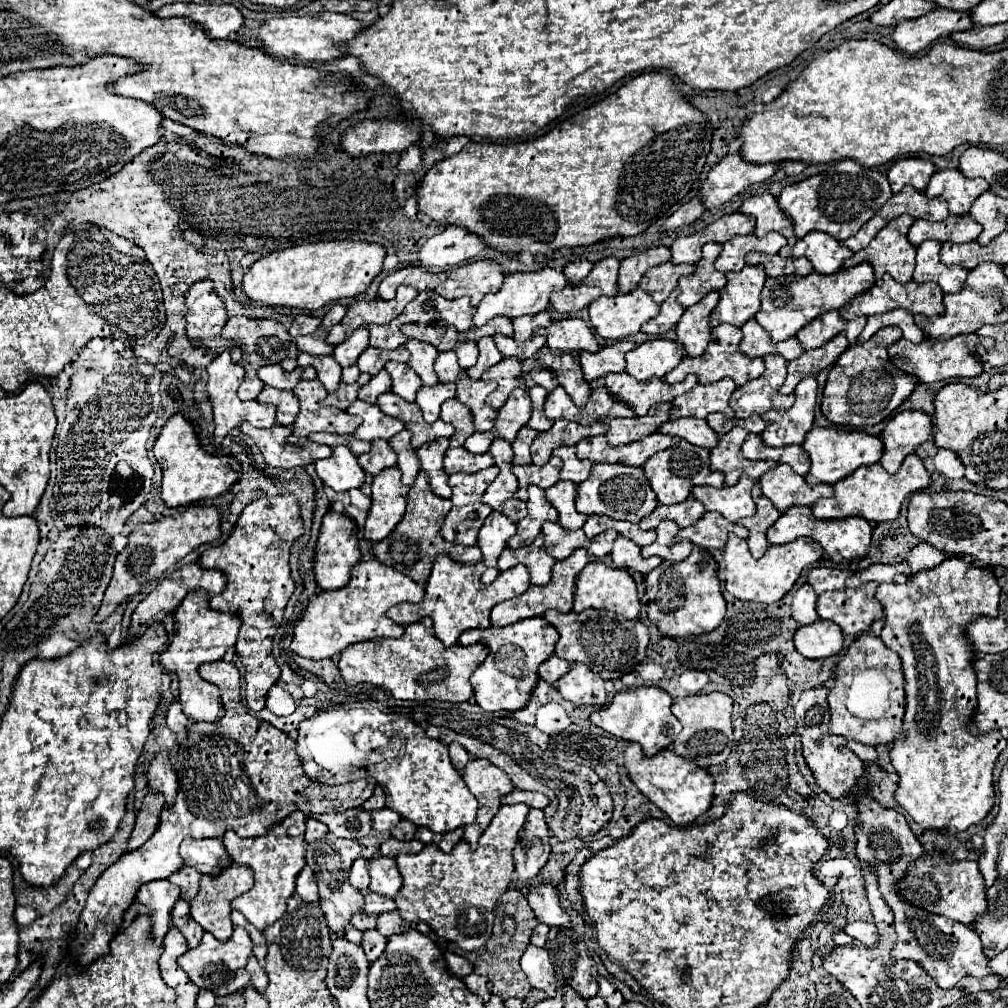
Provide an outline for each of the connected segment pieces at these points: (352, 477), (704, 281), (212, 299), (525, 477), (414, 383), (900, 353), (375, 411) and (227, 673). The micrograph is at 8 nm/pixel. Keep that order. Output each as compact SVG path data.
M335 447L329 459L315 463L319 479L333 491L349 491L361 487L365 471L359 467L357 457L347 447Z
M705 243L703 245L703 259L697 263L697 269L693 275L679 279L679 303L683 307L695 305L703 295L709 291L721 291L725 287L725 273L715 271L713 261L721 253L719 243Z
M209 279L193 283L187 291L187 337L195 347L209 349L219 355L231 347L229 341L221 337L221 329L227 323L227 313L223 299L215 293L213 283Z
M551 457L545 465L527 465L527 467L519 467L513 465L513 475L519 481L519 489L515 491L515 497L525 501L527 499L527 485L537 485L541 489L549 489L551 485L555 485L559 481L559 471L561 471L563 463L559 457Z
M389 361L385 365L385 369L389 371L391 379L393 379L393 387L391 391L399 397L403 397L405 401L415 401L415 393L421 387L421 379L419 375L405 363L397 363L397 361Z
M965 333L959 337L953 337L949 341L939 339L923 339L923 343L915 345L907 339L899 339L889 347L889 359L899 367L903 373L915 375L921 383L933 383L933 381L949 381L949 379L969 379L977 377L983 371L983 361L975 351L979 337L975 333Z
M359 399L347 411L351 415L359 415L363 419L363 423L353 433L355 439L359 439L359 441L375 441L375 439L389 441L393 435L397 435L405 429L403 421L381 413L381 409L377 405L369 405L369 403L359 401Z
M215 661L215 663L207 663L199 667L199 675L205 681L221 681L221 683L239 683L239 671L233 663L225 663L225 661Z

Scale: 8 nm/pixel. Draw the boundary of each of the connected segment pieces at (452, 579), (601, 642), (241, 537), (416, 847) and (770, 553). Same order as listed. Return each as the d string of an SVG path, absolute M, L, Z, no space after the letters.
M439 555L433 563L429 581L425 583L425 597L421 603L399 603L393 605L387 611L387 617L393 619L395 623L407 627L423 617L431 617L433 625L435 625L435 633L437 637L447 643L449 647L457 643L459 635L465 629L485 629L489 627L489 611L493 605L507 601L515 595L521 595L527 591L527 587L531 585L529 581L529 573L523 565L517 565L513 569L503 571L491 585L483 585L481 583L481 575L483 575L483 563L479 565L459 565L455 561L451 561L447 555Z
M549 609L543 617L559 631L555 655L551 655L539 667L539 677L543 681L547 681L549 685L555 685L569 671L569 667L571 667L569 663L579 661L579 663L585 663L587 667L591 667L591 671L599 673L603 679L619 679L625 673L631 673L645 659L649 631L639 619L623 619L617 613L593 611L593 609L591 609L591 615L579 615L575 611L559 613L555 609Z
M293 495L263 497L243 509L233 533L223 545L209 547L199 557L203 569L217 569L227 579L223 593L211 599L211 609L237 615L243 621L235 653L245 667L245 699L247 707L253 711L265 707L267 691L279 679L279 667L271 655L271 639L284 620L287 601L295 591L295 583L289 575L289 549L301 533L299 503Z
M387 839L383 845L381 845L381 855L383 857L397 857L399 853L417 853L421 851L425 845L417 839L411 839L411 841L399 841L399 839Z
M729 535L727 545L723 549L725 559L725 591L735 595L741 601L757 601L757 603L775 603L779 601L797 581L801 571L819 561L823 555L823 547L811 539L797 539L785 545L771 545L761 559L753 559L747 541L737 535Z

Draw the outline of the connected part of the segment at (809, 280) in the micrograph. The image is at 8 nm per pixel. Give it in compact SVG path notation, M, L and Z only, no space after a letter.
M861 263L853 269L841 269L831 275L809 273L805 277L801 275L783 275L773 279L767 277L765 287L761 291L761 309L757 311L755 321L769 333L773 341L787 341L795 337L797 331L801 331L815 317L833 309L841 309L855 295L861 295L873 285L875 285L875 275L869 263Z

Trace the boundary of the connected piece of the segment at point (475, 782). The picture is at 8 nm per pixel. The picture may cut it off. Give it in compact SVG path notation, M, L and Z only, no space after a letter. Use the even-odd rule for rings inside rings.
M471 759L461 771L461 775L469 791L479 801L477 821L467 825L465 835L463 835L463 839L475 849L479 835L487 829L487 825L491 823L491 819L495 817L501 805L501 795L511 793L513 783L499 767L495 767L487 759Z

